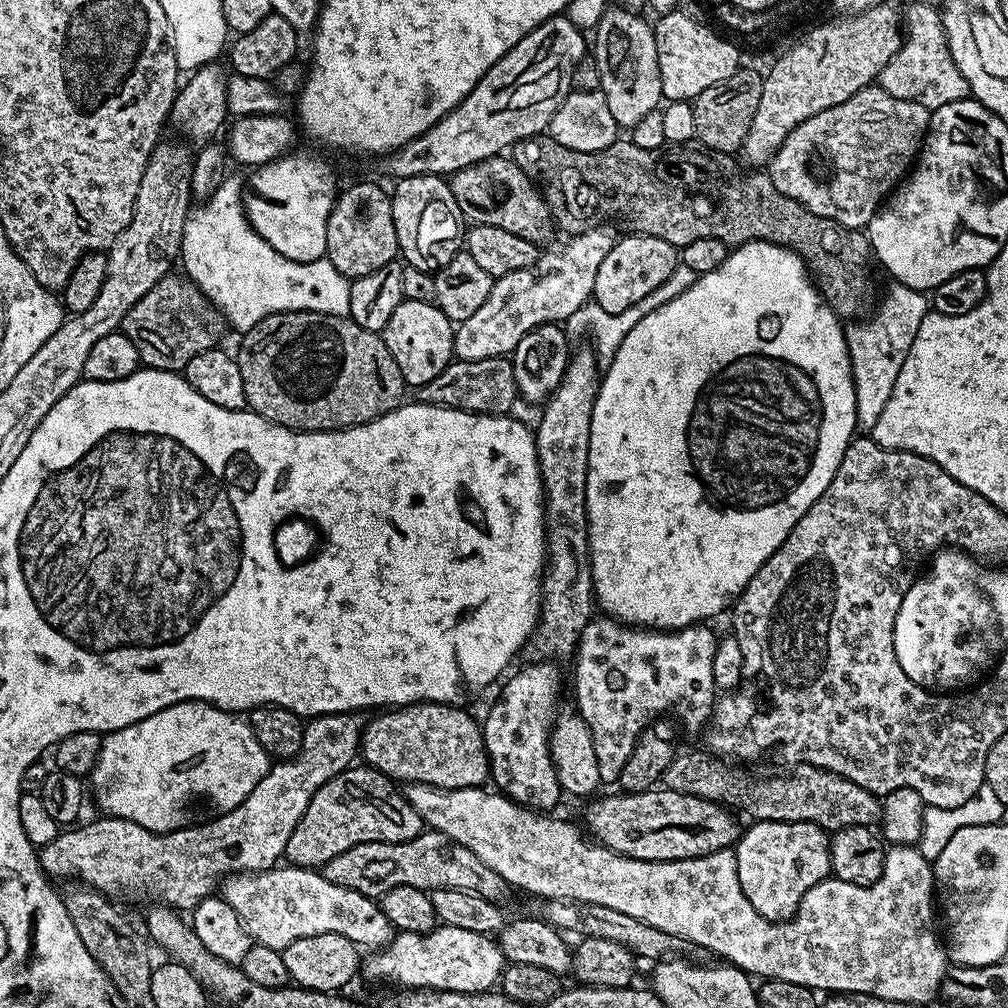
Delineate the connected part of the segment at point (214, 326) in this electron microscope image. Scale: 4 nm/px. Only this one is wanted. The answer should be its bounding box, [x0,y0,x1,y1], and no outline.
[122,274,226,374]

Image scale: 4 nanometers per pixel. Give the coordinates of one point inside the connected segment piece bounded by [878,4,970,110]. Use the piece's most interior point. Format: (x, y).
(924, 71)

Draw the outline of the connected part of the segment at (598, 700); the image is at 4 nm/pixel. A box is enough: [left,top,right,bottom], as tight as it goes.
[572,618,718,781]

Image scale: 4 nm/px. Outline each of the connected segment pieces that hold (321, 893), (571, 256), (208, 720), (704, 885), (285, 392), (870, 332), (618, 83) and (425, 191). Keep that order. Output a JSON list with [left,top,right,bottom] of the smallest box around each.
[[222,866,394,950],[452,226,618,360],[90,700,270,832],[406,784,950,1006],[234,312,406,432],[844,284,930,434],[594,6,664,130],[390,176,466,274]]

